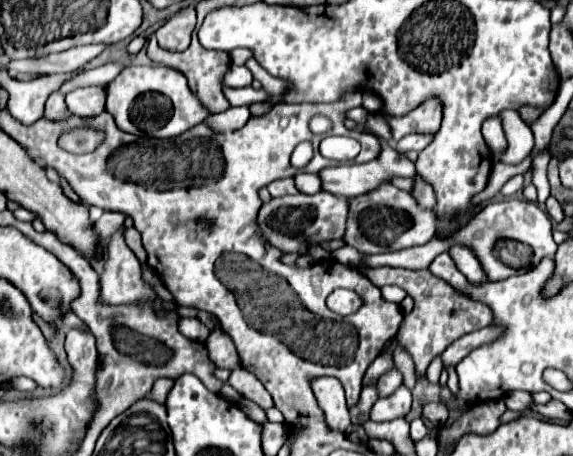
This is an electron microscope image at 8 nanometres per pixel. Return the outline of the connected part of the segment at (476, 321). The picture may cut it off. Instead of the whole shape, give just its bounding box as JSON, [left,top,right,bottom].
[360,268,492,376]

